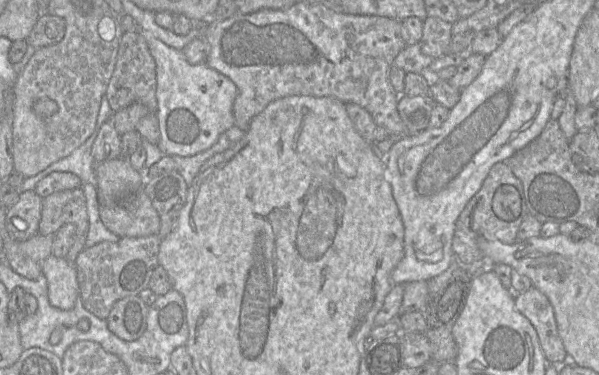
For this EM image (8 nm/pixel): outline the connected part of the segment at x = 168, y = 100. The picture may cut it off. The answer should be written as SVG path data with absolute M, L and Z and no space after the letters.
M136 22L135 32L144 37L156 63L156 99L158 104L156 116L160 129L158 148L169 156L193 156L210 148L222 133L235 125L233 104L238 93L236 85L206 63L189 63L181 51L165 44L151 32L141 28Z

